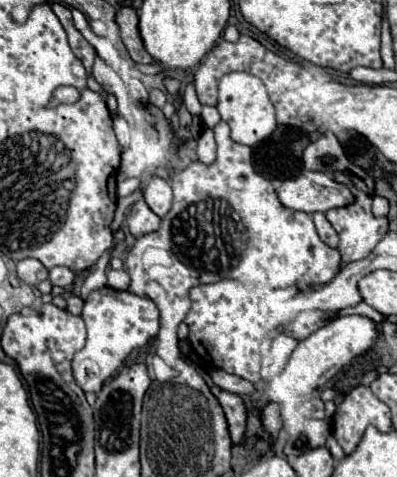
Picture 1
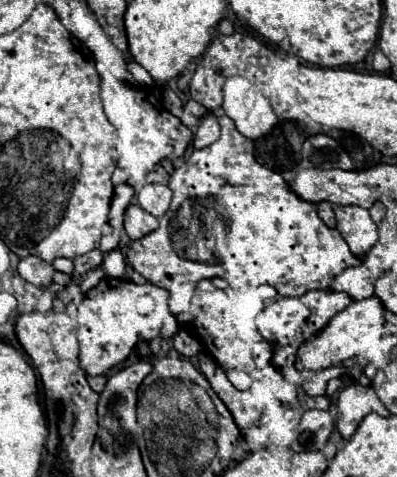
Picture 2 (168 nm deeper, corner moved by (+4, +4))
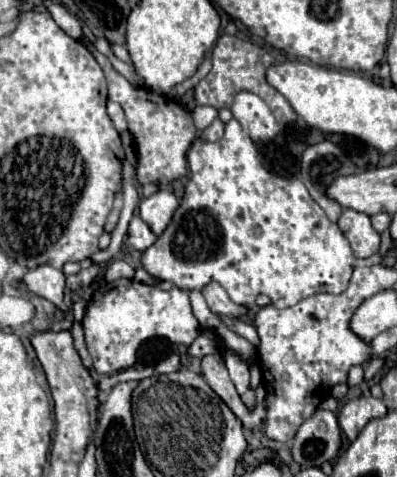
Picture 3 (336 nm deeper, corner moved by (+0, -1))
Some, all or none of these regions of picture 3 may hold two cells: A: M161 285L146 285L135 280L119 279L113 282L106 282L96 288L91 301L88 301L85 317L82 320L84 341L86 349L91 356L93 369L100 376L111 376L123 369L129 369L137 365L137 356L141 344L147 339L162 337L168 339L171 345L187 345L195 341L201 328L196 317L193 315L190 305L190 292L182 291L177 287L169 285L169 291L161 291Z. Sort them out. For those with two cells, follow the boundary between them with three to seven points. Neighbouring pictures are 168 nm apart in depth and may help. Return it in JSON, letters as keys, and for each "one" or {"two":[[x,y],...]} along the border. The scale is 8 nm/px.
{"A":"one"}

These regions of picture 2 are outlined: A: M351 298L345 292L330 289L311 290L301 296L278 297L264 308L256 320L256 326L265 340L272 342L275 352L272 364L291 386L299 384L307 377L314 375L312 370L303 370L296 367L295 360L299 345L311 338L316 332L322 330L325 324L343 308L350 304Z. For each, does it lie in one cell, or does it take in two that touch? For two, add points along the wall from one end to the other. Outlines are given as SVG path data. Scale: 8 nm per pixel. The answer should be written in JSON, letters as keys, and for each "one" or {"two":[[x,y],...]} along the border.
{"A":"one"}

